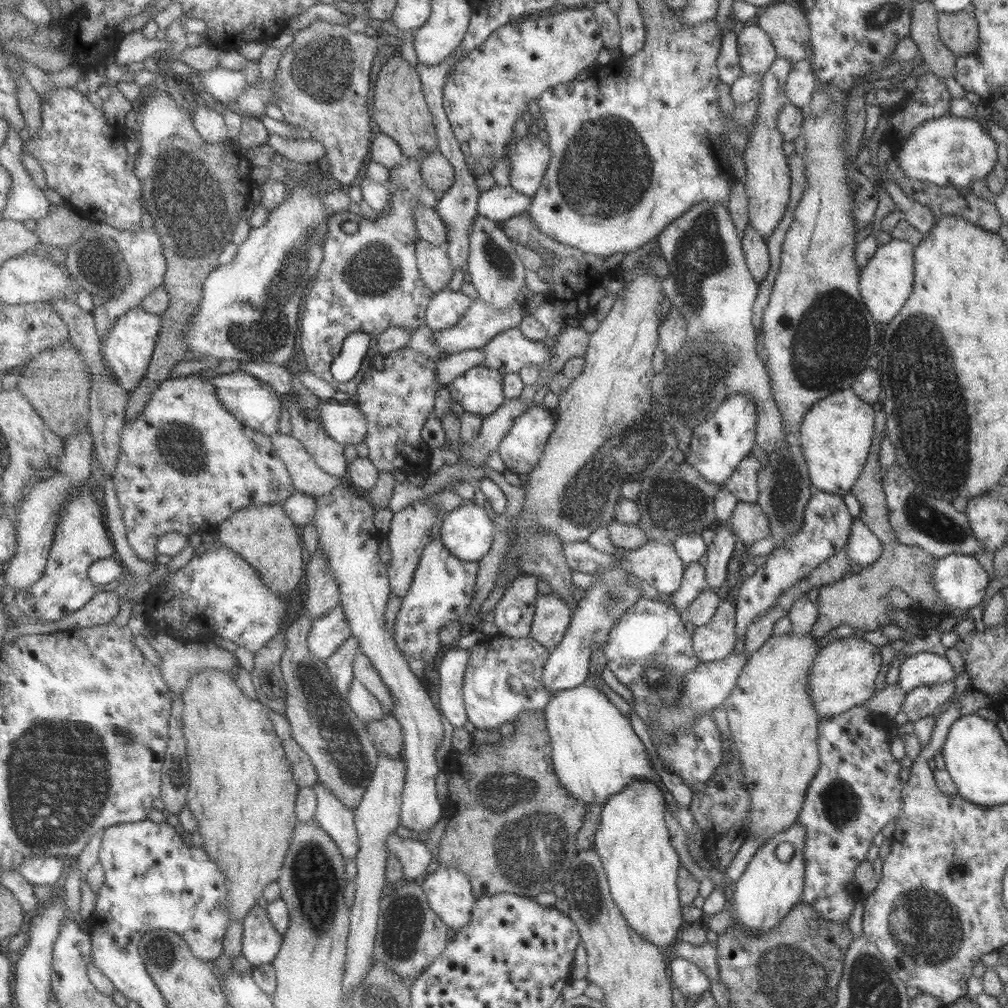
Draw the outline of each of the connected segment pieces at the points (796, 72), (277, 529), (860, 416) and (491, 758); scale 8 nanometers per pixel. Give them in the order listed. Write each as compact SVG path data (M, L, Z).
M807 59L791 64L785 81L787 101L796 107L807 109L816 83L815 79L812 66Z
M283 505L248 507L225 521L215 530L217 540L254 565L273 592L289 595L291 590L298 588L306 574L307 552L302 543L301 528L286 514Z
M847 387L811 404L799 424L799 445L812 487L828 494L849 493L861 474L873 440L875 406L864 403Z
M545 710L523 712L515 724L514 734L502 737L498 743L474 744L463 752L450 753L445 769L449 773L449 801L455 812L439 842L438 867L457 867L466 872L478 897L513 892L537 898L564 882L580 852L578 836L586 822L589 804L577 800L555 772L554 749Z

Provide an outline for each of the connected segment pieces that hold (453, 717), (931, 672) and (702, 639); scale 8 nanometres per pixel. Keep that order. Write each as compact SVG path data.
M451 647L442 658L437 671L440 683L440 712L457 728L463 728L470 721L464 700L464 682L469 657L469 649Z
M913 649L900 664L897 685L909 692L918 686L945 683L955 676L953 667L944 656Z
M721 600L707 624L696 627L691 634L691 647L701 663L719 661L735 648L735 606Z

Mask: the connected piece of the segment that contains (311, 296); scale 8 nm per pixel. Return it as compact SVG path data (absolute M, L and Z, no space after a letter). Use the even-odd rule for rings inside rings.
M409 159L407 163L391 169L392 187L391 205L385 215L378 215L376 219L368 220L365 217L358 217L358 230L355 233L347 234L341 226L341 216L339 213L329 215L329 225L331 232L327 237L326 255L323 259L322 267L315 279L315 284L308 291L305 298L303 316L300 320L300 346L306 359L307 368L314 371L321 378L328 380L336 390L346 392L351 396L351 402L358 402L359 386L369 370L370 364L380 359L379 338L387 328L403 326L417 330L427 322L428 308L434 299L436 292L427 286L423 280L422 273L418 266L418 240L420 238L415 221L415 206L431 206L437 208L439 204L438 192L427 185L427 181L422 173L421 159ZM353 332L367 332L371 334L371 350L365 358L365 363L361 366L359 374L349 382L339 382L334 378L332 371L333 361L341 354L345 338Z

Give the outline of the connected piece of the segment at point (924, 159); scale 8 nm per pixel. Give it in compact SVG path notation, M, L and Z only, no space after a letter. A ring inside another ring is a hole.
M939 116L917 126L913 133L899 144L893 160L899 163L903 175L944 187L969 187L975 180L983 180L998 162L995 139L983 131L977 119Z

